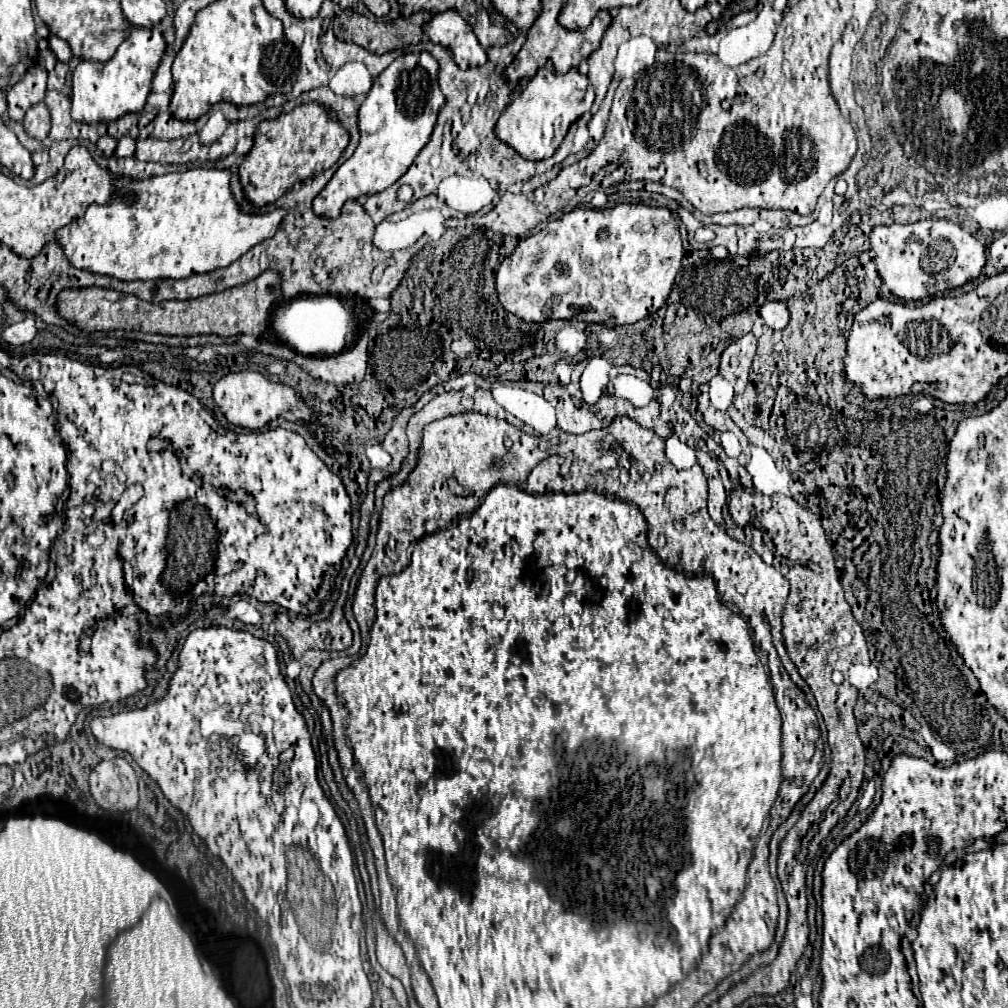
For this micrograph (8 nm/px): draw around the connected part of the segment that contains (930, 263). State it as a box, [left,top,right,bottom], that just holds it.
[869,220,985,300]

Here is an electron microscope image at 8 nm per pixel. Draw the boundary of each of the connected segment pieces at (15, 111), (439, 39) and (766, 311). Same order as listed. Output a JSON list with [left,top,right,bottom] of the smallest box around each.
[[7,66,47,120],[425,10,487,68],[759,302,791,330]]

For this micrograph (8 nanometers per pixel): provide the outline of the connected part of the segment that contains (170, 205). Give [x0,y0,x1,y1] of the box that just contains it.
[55,168,287,280]

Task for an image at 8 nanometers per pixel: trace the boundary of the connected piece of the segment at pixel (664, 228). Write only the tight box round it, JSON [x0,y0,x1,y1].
[497,204,683,328]

